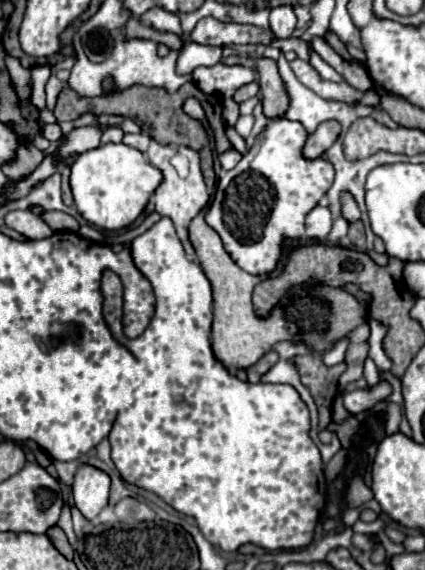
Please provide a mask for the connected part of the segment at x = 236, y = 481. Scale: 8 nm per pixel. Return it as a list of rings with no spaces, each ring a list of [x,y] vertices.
[[[162,217],[156,225],[152,225],[146,233],[142,233],[140,237],[136,237],[132,241],[132,257],[136,267],[140,269],[140,273],[152,283],[154,295],[156,295],[156,313],[150,321],[150,325],[146,327],[146,333],[142,333],[136,339],[126,339],[120,327],[120,279],[118,275],[110,273],[108,269],[102,273],[102,281],[100,281],[100,291],[104,297],[104,321],[110,329],[110,333],[116,337],[116,341],[120,345],[124,345],[138,362],[146,365],[148,378],[143,378],[144,374],[140,373],[140,377],[132,377],[130,383],[122,383],[122,395],[119,398],[125,398],[125,404],[120,407],[114,421],[114,427],[110,431],[110,447],[112,447],[112,461],[120,473],[120,477],[126,483],[132,483],[140,489],[152,491],[158,497],[162,497],[168,505],[172,505],[176,511],[190,515],[196,519],[198,529],[202,531],[202,535],[218,545],[222,551],[230,553],[236,551],[240,545],[244,543],[254,543],[258,547],[270,549],[270,551],[278,551],[278,549],[302,549],[313,540],[314,530],[318,519],[322,516],[322,512],[326,507],[327,482],[323,471],[323,462],[318,447],[312,443],[308,431],[310,431],[310,417],[308,417],[308,407],[302,403],[298,391],[292,385],[282,385],[282,383],[248,383],[248,381],[240,381],[236,375],[230,375],[228,369],[224,365],[220,365],[220,361],[214,357],[212,347],[210,347],[210,325],[212,325],[212,289],[210,289],[210,281],[204,275],[202,267],[188,261],[184,247],[180,245],[180,239],[176,237],[176,231],[172,229],[172,221],[168,221],[168,217]]]

